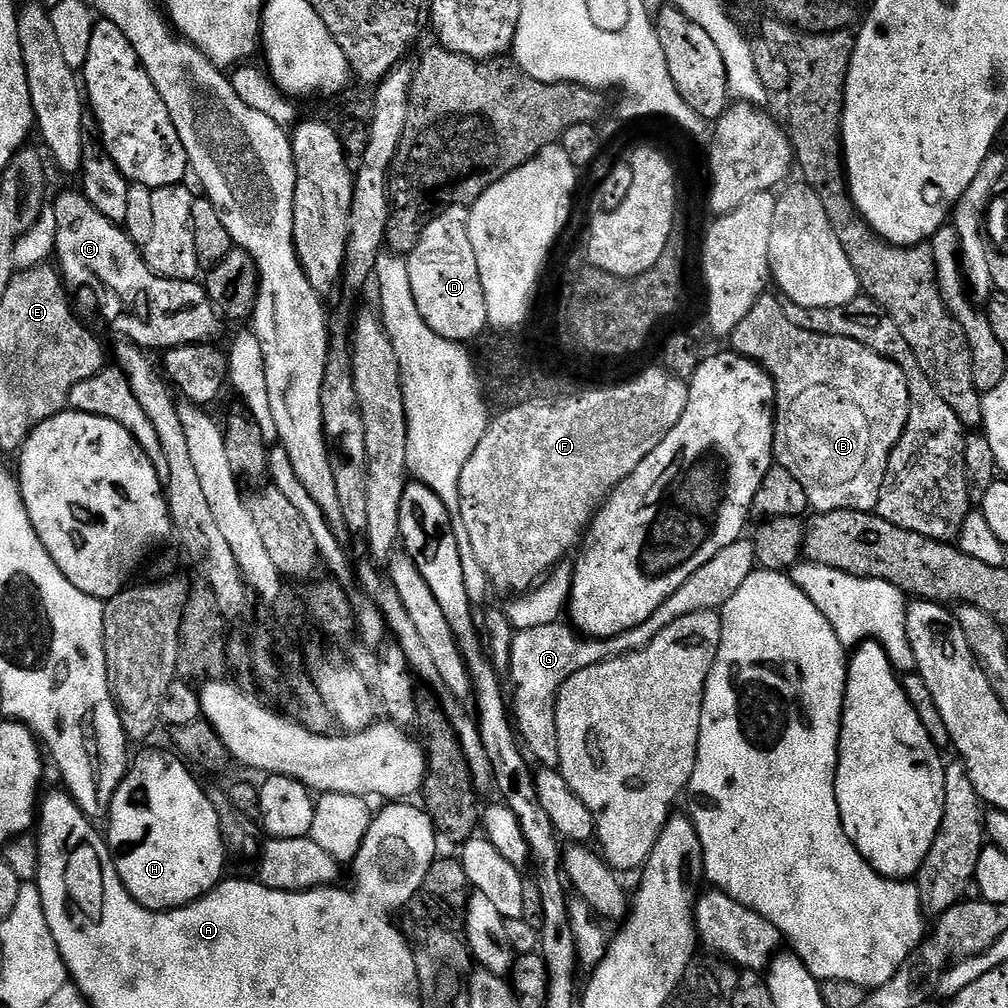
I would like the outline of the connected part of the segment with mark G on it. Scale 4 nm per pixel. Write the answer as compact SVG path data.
M741 538L723 548L714 558L710 558L710 562L706 562L706 566L702 566L702 570L690 574L690 578L686 578L686 582L682 582L682 586L678 586L678 590L674 590L674 594L670 594L670 598L666 598L666 602L662 602L662 606L658 606L658 610L654 610L654 614L650 614L650 618L646 618L646 622L634 626L629 632L612 636L609 640L580 638L576 644L577 633L564 622L534 626L534 630L517 631L512 638L512 654L509 658L507 675L512 678L512 684L510 680L510 712L514 717L514 727L527 755L537 765L559 769L556 696L560 693L561 686L574 673L578 670L586 670L595 664L612 660L616 656L629 656L632 652L642 650L647 644L654 642L654 638L658 638L658 634L662 634L662 630L666 630L666 626L670 626L678 618L686 618L686 614L715 612L723 609L724 604L730 602L730 598L734 598L734 594L738 594L738 586L742 586L742 582L746 582L746 578L750 578L750 574L757 571L757 568L755 543L751 539Z

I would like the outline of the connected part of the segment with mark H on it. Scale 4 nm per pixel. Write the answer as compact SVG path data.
M156 752L135 761L125 772L106 817L106 839L118 878L151 912L185 908L201 900L226 872L218 814L207 791L191 776L189 765L172 756Z

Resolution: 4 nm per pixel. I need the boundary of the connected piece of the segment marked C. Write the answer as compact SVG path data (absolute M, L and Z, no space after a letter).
M81 191L64 192L52 203L56 217L54 254L61 279L72 290L90 288L95 294L97 313L121 339L145 350L169 350L184 345L212 344L218 340L222 318L210 302L207 289L199 281L166 279L150 270L139 245L119 225L98 214Z

